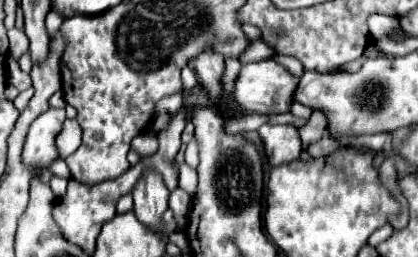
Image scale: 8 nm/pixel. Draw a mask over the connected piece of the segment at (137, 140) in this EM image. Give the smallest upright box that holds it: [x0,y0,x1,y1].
[131,131,158,157]

